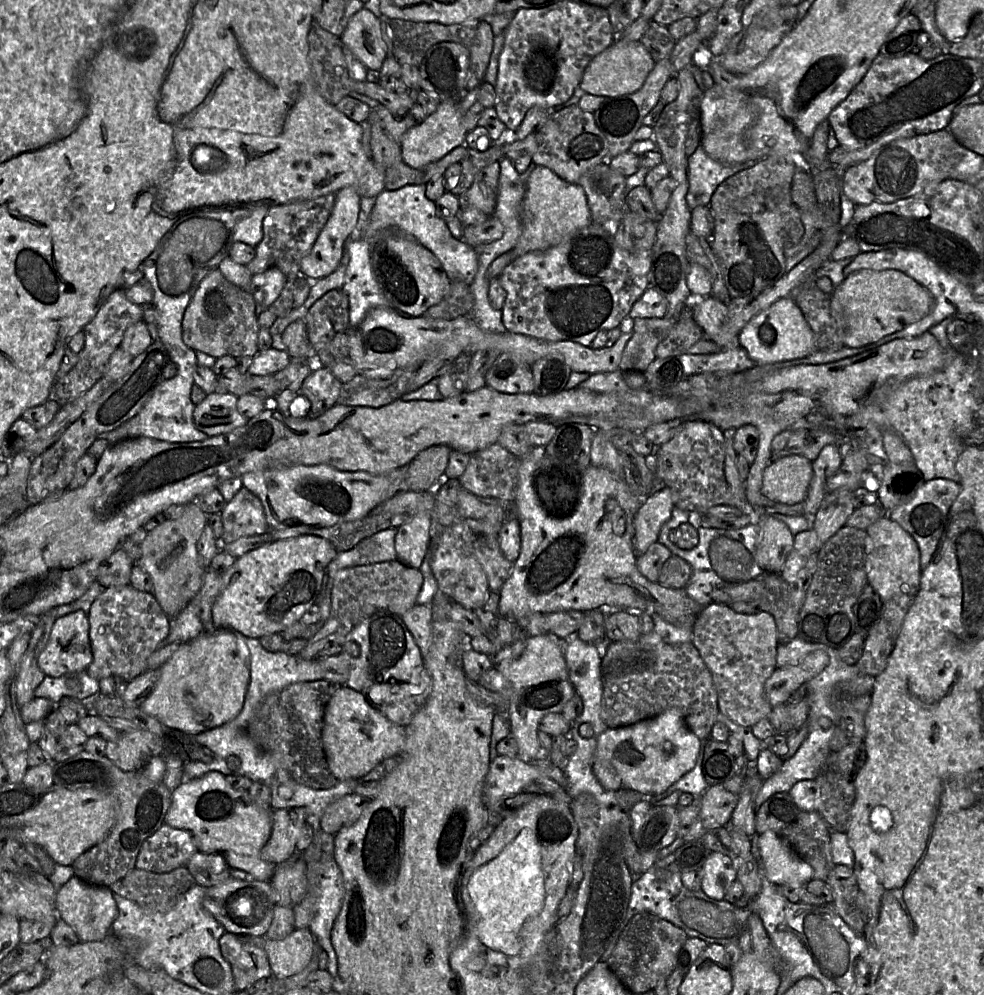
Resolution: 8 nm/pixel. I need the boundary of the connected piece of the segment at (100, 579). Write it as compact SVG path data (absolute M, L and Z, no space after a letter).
M117 548L99 566L96 581L105 588L129 585L134 564L124 550Z

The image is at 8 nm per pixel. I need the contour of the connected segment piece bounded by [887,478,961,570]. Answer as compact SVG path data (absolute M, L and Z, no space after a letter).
M937 478L924 482L915 496L889 511L887 516L898 523L916 541L920 552L920 567L924 570L938 548L950 507L961 491L961 485L949 479Z

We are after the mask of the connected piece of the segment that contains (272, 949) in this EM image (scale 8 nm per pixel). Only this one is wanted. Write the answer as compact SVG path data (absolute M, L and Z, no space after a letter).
M294 929L281 940L266 939L265 951L272 977L285 978L303 970L314 953L315 938L310 929Z

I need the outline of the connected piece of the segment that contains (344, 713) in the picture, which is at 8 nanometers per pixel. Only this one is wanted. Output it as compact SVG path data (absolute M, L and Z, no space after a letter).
M341 686L325 707L322 742L329 769L338 781L360 779L378 763L401 755L406 731L375 709L363 694Z

